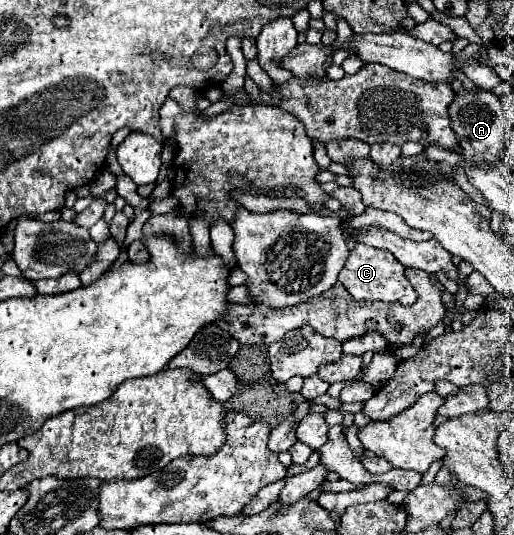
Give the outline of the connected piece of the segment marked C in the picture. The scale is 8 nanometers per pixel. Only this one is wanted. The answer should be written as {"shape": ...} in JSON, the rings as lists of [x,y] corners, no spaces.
{"shape":[[[365,245],[355,247],[339,273],[339,283],[357,301],[397,301],[401,305],[413,305],[417,301],[417,291],[405,277],[405,267],[401,267],[401,263],[397,263],[397,259],[393,259],[393,255],[383,249],[373,249]]]}

